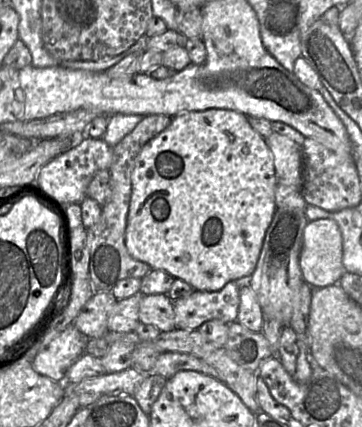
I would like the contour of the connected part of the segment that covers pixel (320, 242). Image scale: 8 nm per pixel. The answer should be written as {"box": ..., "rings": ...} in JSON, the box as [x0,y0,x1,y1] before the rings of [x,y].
{"box":[300,218,344,288],"rings":[[[322,218],[310,221],[303,233],[300,268],[305,283],[313,288],[338,284],[344,275],[343,240],[337,222]]]}

